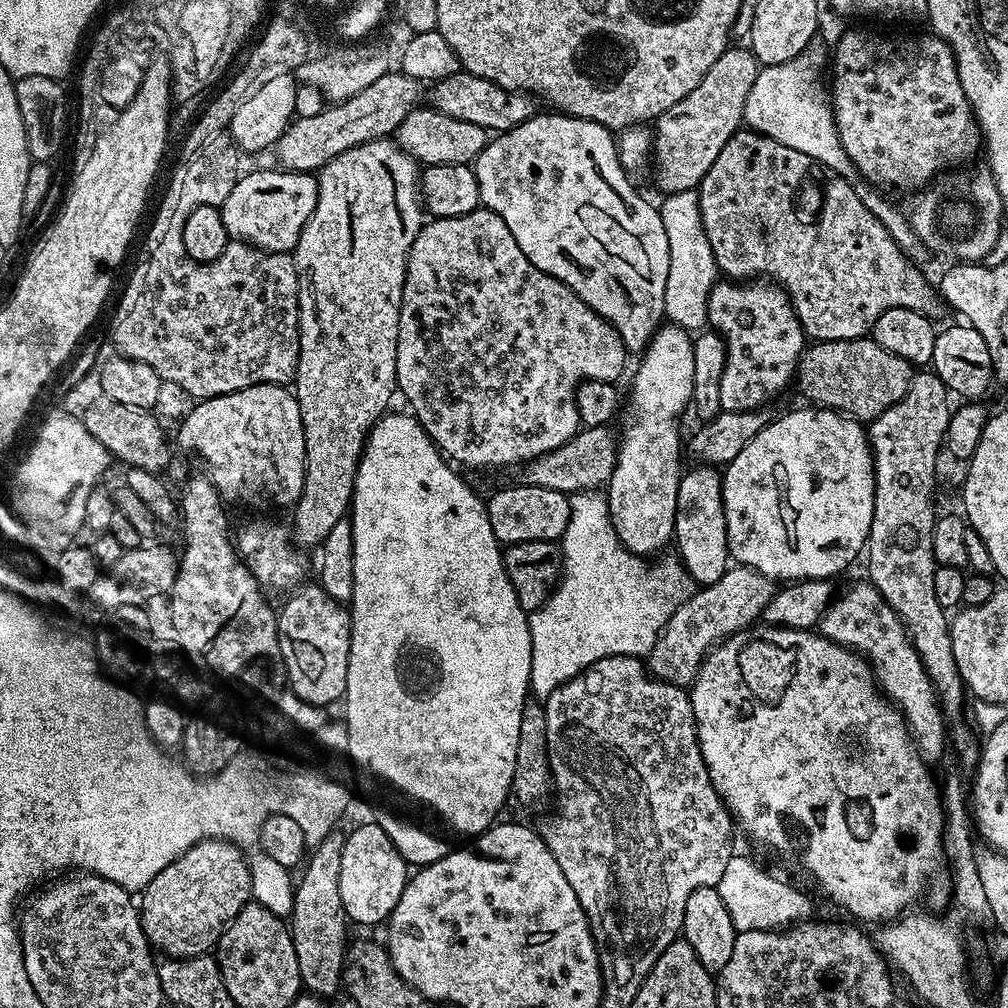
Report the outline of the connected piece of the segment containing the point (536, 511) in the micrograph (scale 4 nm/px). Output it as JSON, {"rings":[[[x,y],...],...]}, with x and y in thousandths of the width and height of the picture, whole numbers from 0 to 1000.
{"rings":[[[523,478],[515,479],[509,484],[496,484],[488,493],[483,493],[482,503],[490,534],[500,542],[527,536],[555,537],[565,518],[564,493],[554,486],[542,486]]]}

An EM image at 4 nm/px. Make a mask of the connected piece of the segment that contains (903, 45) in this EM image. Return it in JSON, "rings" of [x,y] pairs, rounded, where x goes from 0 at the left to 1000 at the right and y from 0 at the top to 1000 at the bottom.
{"rings":[[[845,28],[842,32],[835,33],[833,41],[829,44],[829,57],[825,60],[823,106],[825,115],[829,118],[831,137],[835,137],[835,145],[839,149],[839,153],[843,153],[843,161],[847,161],[854,176],[866,185],[882,183],[885,187],[916,188],[926,177],[947,168],[949,165],[959,164],[956,162],[968,150],[971,152],[974,147],[972,125],[968,122],[968,114],[964,112],[964,102],[960,99],[958,89],[954,87],[954,81],[950,77],[950,65],[944,53],[944,47],[934,36],[921,30],[918,30],[914,36],[876,36],[873,32],[860,32],[857,28]]]}

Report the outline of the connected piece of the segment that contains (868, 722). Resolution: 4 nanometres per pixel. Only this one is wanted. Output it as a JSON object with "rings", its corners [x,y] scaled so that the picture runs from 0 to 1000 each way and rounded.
{"rings":[[[746,621],[715,635],[699,651],[690,675],[685,681],[685,689],[692,736],[700,764],[704,768],[704,776],[708,776],[708,784],[712,784],[733,824],[735,821],[736,824],[743,825],[758,841],[767,841],[770,845],[794,845],[794,853],[798,856],[799,863],[810,872],[814,887],[853,913],[884,915],[890,912],[908,898],[905,896],[916,887],[917,880],[921,880],[921,893],[927,900],[935,900],[939,893],[941,896],[941,878],[939,881],[933,870],[933,856],[938,856],[938,850],[935,832],[938,808],[931,774],[917,763],[919,758],[901,724],[901,715],[896,706],[873,686],[861,656],[852,647],[820,635],[810,625]]]}

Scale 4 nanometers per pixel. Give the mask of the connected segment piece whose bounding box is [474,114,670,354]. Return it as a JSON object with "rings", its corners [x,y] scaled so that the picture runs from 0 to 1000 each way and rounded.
{"rings":[[[533,113],[522,121],[510,125],[510,129],[489,134],[485,138],[484,144],[480,146],[478,153],[474,153],[474,157],[470,161],[476,201],[490,212],[494,212],[494,216],[498,216],[498,220],[502,220],[506,232],[510,232],[510,240],[514,240],[518,252],[522,252],[525,260],[534,264],[534,268],[557,278],[563,286],[569,288],[569,292],[573,292],[577,296],[577,300],[581,300],[581,304],[585,304],[585,308],[589,308],[597,316],[605,319],[605,323],[609,323],[609,327],[613,327],[619,344],[623,346],[624,350],[638,350],[639,346],[643,344],[643,340],[647,338],[647,333],[652,325],[656,324],[657,318],[660,316],[661,272],[665,272],[665,240],[661,240],[661,224],[657,224],[654,205],[650,201],[646,202],[645,199],[638,198],[634,188],[627,184],[626,177],[628,176],[620,170],[614,159],[612,136],[604,128],[598,127],[593,121],[585,121],[572,115],[548,114],[552,115]]]}

